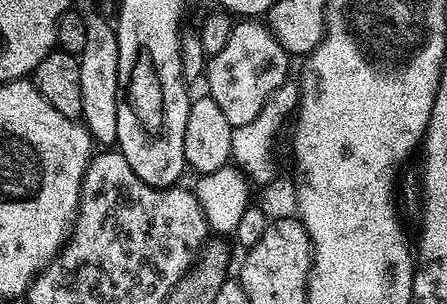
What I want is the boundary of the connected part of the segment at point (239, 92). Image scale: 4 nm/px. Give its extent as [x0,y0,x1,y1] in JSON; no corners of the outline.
[207,20,290,127]

